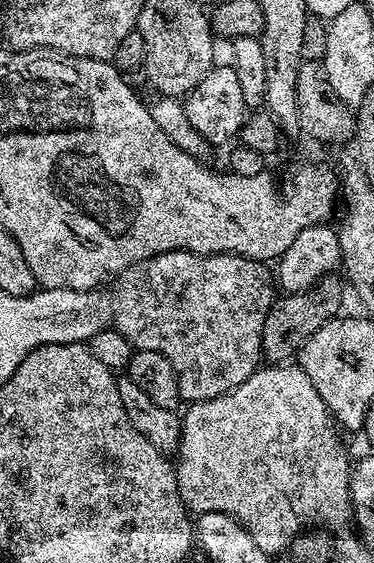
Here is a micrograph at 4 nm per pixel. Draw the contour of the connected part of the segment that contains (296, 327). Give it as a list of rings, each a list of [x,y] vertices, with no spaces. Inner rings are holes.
[[[330,274],[321,277],[313,287],[302,292],[290,292],[274,299],[272,308],[269,309],[267,318],[263,322],[261,335],[261,350],[270,361],[285,362],[296,357],[314,334],[324,326],[326,320],[336,317],[342,311],[341,303],[345,300],[346,285],[342,277]],[[341,282],[343,285],[341,285]]]

